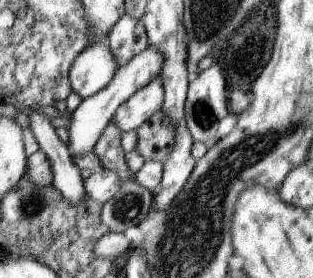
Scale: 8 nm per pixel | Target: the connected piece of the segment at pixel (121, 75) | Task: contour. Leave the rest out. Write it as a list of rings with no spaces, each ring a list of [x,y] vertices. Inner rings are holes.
[[[146,47],[138,56],[134,56],[126,66],[119,68],[114,74],[114,78],[100,92],[81,100],[78,107],[70,114],[70,124],[67,127],[69,140],[66,146],[72,158],[90,154],[94,150],[94,146],[100,140],[108,123],[112,121],[112,116],[118,110],[118,106],[126,102],[136,90],[148,86],[162,72],[160,70],[164,64],[162,58],[164,58],[164,54],[160,50]]]

